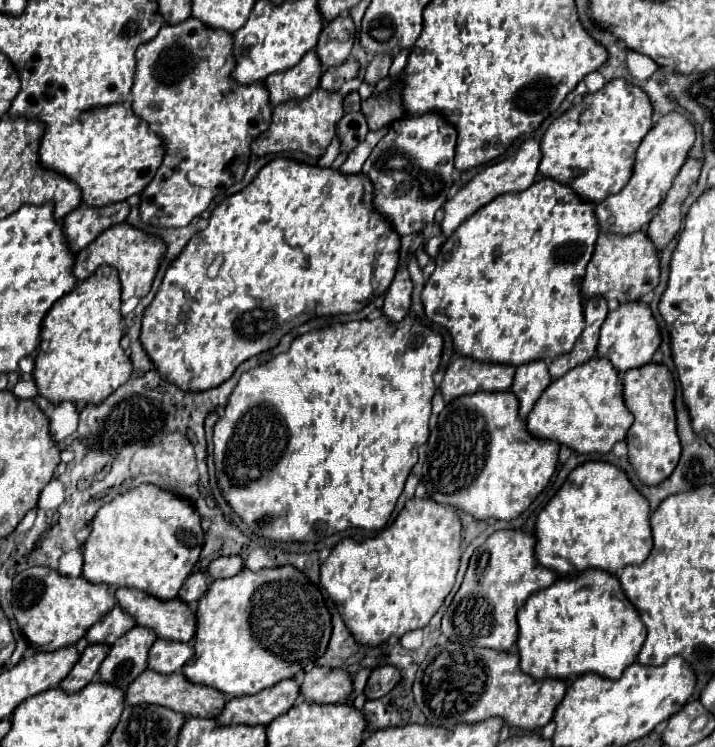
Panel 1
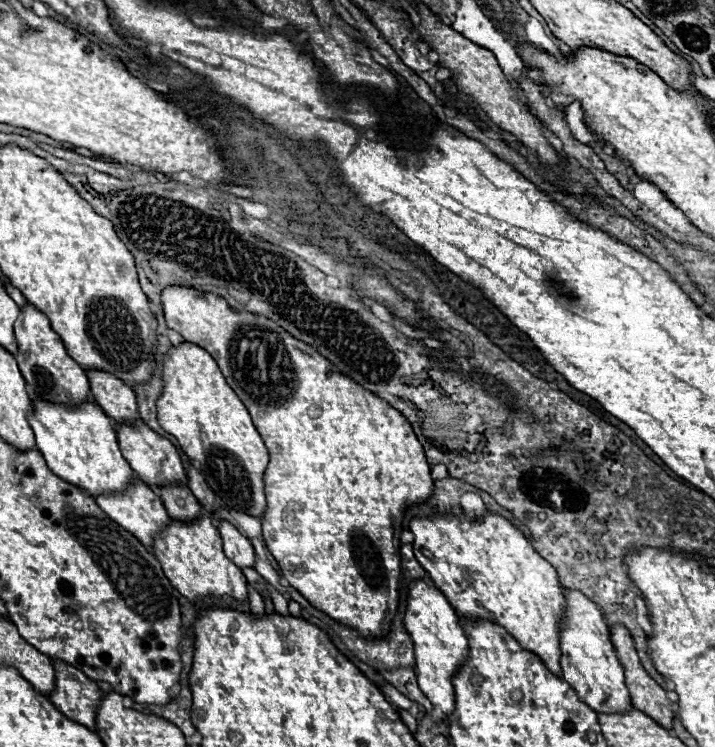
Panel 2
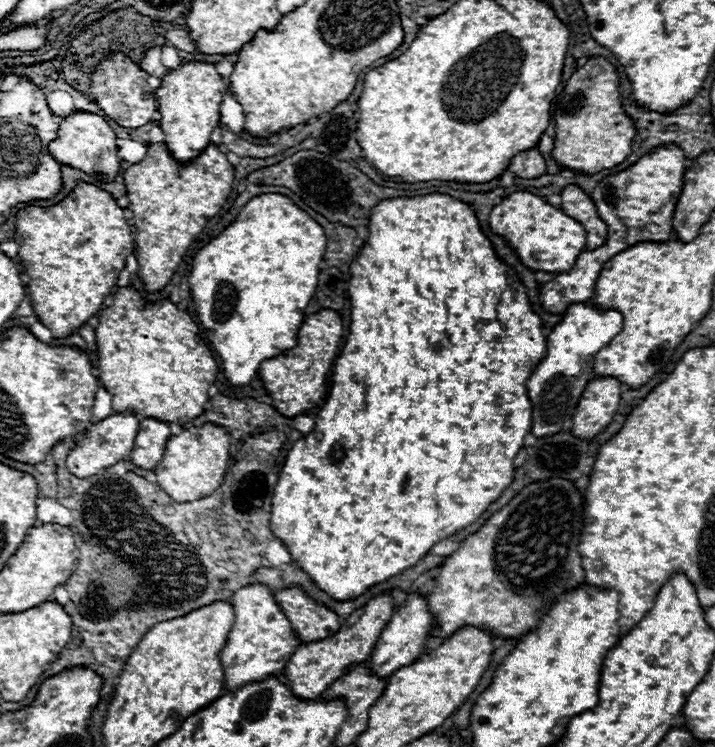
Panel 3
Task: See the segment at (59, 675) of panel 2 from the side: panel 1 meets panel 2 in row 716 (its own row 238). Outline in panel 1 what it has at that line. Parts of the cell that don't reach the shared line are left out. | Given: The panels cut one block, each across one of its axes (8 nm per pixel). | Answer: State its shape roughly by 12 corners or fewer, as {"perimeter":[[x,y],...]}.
{"perimeter":[[126,200],[102,210],[80,206],[64,218],[64,234],[78,252],[112,224],[124,222]]}

